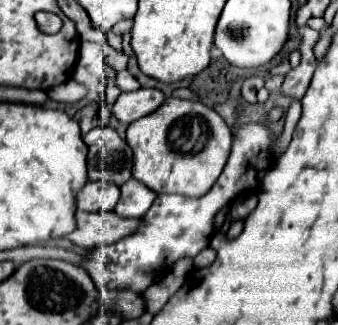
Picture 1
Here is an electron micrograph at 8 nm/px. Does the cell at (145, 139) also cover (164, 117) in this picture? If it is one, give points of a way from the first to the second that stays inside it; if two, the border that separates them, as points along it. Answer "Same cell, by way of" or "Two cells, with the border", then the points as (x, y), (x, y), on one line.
Same cell, by way of (143, 138)

